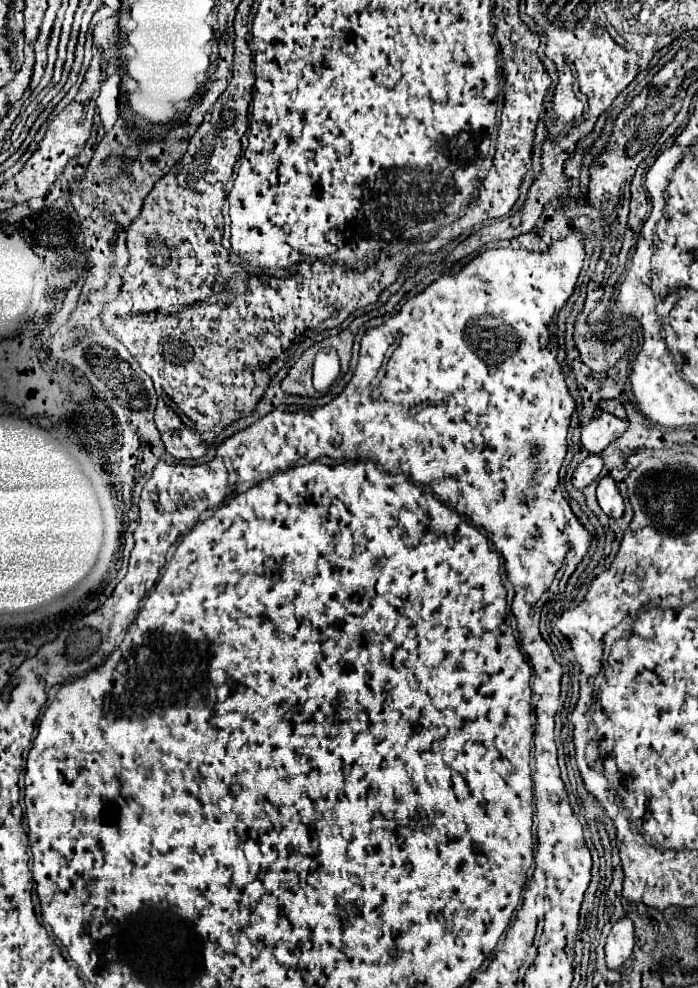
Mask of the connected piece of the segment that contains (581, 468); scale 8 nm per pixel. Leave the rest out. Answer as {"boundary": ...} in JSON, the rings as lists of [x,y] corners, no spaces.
{"boundary":[[[589,454],[575,470],[573,474],[573,486],[577,488],[585,488],[589,486],[603,470],[603,458],[599,454]]]}

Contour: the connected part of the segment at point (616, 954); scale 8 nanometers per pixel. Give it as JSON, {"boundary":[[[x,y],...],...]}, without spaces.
{"boundary":[[[623,916],[621,920],[617,920],[617,924],[613,926],[607,944],[605,944],[605,954],[607,954],[607,968],[615,970],[619,968],[633,952],[633,922],[631,918]]]}

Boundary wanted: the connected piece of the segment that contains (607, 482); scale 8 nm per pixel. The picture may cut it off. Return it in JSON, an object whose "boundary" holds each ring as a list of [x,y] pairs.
{"boundary":[[[605,476],[599,480],[597,486],[597,500],[601,510],[609,516],[609,518],[621,518],[625,504],[623,504],[623,496],[619,494],[619,488],[615,484],[615,480],[611,476]]]}

